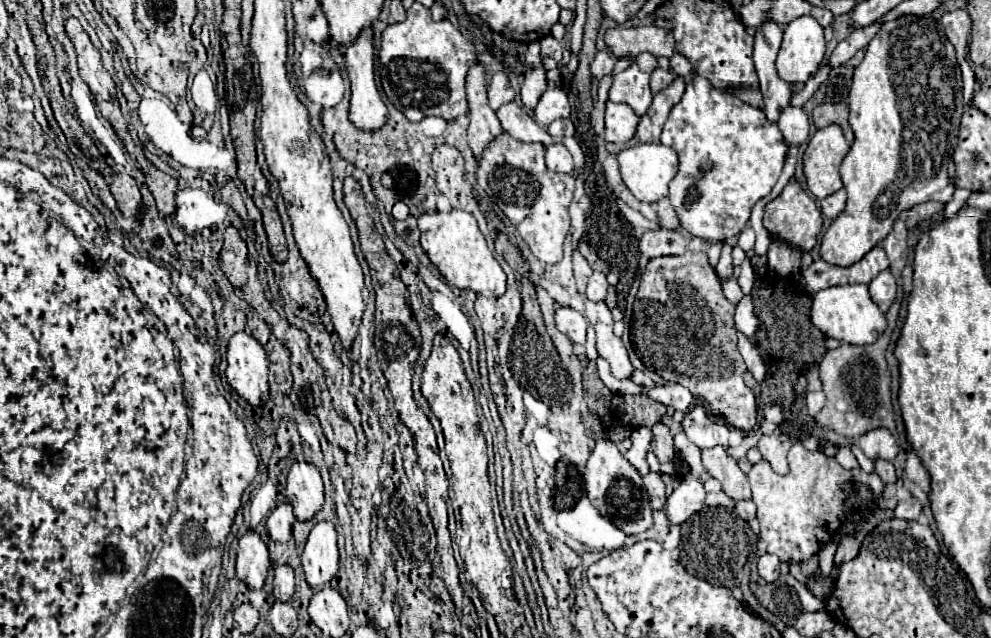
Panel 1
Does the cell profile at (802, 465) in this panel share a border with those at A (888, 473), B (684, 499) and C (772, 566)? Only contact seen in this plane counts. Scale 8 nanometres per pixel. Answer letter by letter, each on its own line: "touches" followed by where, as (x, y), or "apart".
A: touches (879, 477)
B: apart
C: touches (775, 555)

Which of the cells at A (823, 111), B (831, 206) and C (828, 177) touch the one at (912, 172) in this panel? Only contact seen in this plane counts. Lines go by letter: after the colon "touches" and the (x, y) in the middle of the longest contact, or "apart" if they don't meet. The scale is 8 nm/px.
A: touches (849, 124)
B: touches (845, 203)
C: touches (841, 164)

